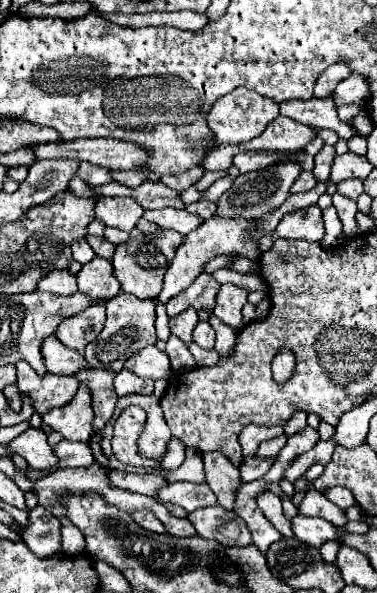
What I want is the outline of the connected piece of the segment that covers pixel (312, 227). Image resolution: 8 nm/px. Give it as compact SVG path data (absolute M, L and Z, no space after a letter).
M314 204L310 208L298 210L298 212L290 212L284 216L284 220L276 226L274 232L266 234L260 240L260 250L268 250L272 246L272 236L278 238L304 238L304 240L312 240L312 242L320 242L324 238L324 222L322 222L322 210Z

